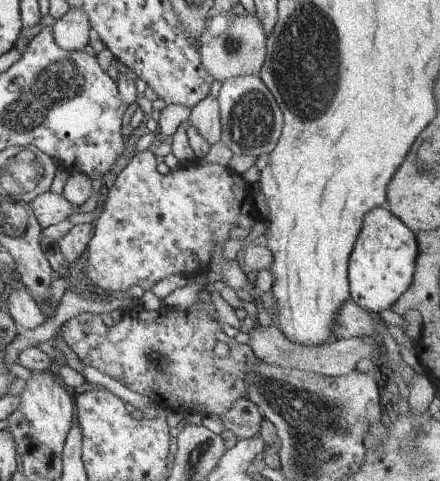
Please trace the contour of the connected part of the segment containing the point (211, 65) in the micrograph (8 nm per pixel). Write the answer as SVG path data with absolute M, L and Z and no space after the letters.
M250 13L230 15L227 29L219 36L205 31L198 38L198 49L202 66L213 76L213 80L225 80L258 74L266 58L267 36L261 20Z

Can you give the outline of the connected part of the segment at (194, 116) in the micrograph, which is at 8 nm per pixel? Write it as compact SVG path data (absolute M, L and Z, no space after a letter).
M208 95L191 107L188 121L198 129L198 132L211 145L221 140L221 114L219 113L219 102L216 97Z

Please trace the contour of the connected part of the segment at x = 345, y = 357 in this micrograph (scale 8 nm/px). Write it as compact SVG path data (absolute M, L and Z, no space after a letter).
M277 324L270 327L260 326L258 329L252 329L250 346L254 354L266 365L274 365L283 369L300 369L317 375L327 377L339 377L347 375L356 368L356 364L362 358L369 358L375 362L379 361L379 356L384 350L381 344L380 352L377 354L368 342L364 342L362 337L350 336L347 339L336 338L328 343L321 345L303 345L292 342L286 338L286 335L278 328Z

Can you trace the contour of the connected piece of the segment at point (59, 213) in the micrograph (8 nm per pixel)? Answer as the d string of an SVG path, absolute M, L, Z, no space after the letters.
M51 191L37 196L30 206L44 229L67 219L72 214L72 203L66 200L63 194Z

